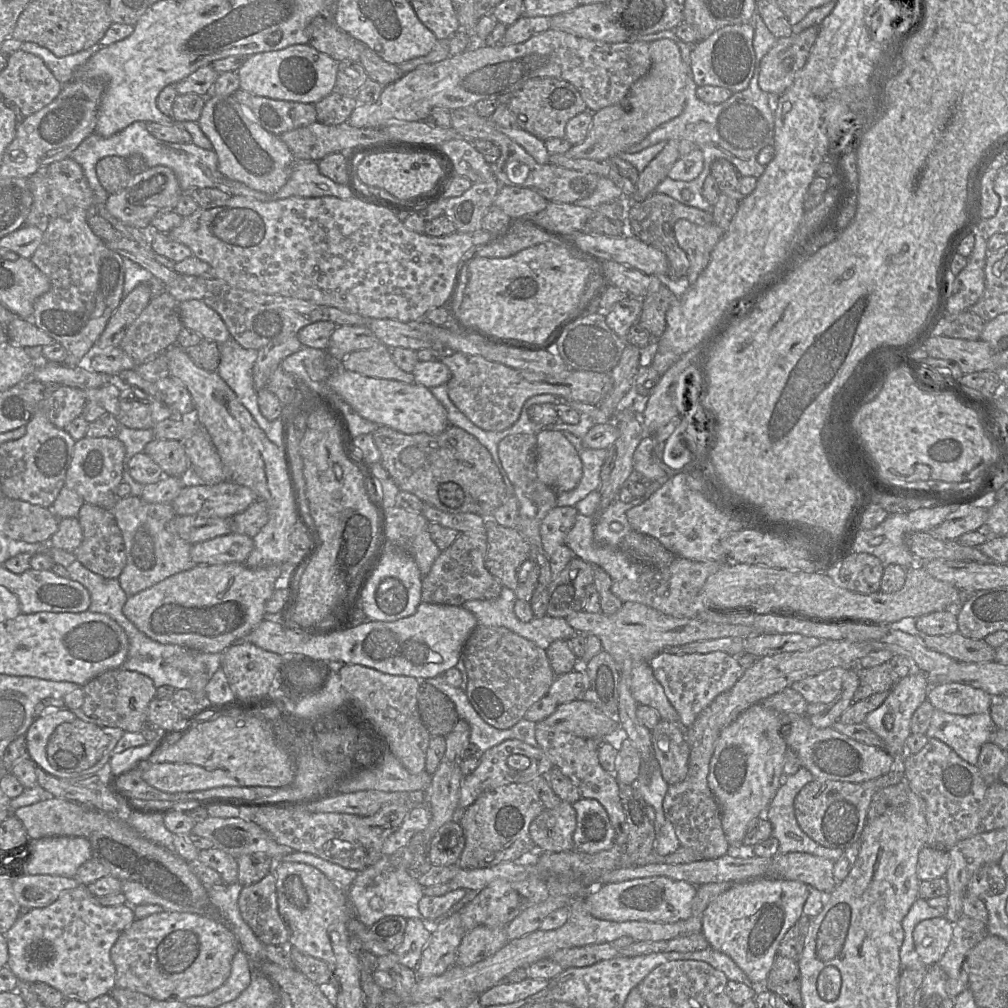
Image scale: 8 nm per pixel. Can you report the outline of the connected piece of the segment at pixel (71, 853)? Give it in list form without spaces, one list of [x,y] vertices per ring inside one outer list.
[[[54,836],[30,840],[23,874],[75,877],[79,867],[92,857],[86,837]]]

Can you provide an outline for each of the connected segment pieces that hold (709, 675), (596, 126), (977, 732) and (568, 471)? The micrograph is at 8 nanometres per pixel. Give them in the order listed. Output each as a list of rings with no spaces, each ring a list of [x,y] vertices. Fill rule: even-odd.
[[[723,651],[706,654],[660,652],[652,656],[648,662],[655,678],[663,686],[667,698],[678,712],[683,729],[691,727],[698,715],[718,695],[732,688],[745,673],[738,657]]]
[[[668,38],[650,43],[651,68],[630,88],[624,100],[593,113],[592,123],[585,140],[573,145],[565,155],[569,158],[609,160],[641,142],[661,124],[679,116],[685,106],[685,87],[689,66],[683,61],[677,44]]]
[[[935,709],[926,735],[944,742],[964,761],[976,766],[982,746],[990,742],[997,729],[990,712],[963,716]]]
[[[542,429],[536,434],[538,479],[557,493],[574,489],[583,475],[583,464],[563,431]]]

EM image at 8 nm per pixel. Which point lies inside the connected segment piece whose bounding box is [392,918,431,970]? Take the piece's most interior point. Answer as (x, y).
(417, 933)

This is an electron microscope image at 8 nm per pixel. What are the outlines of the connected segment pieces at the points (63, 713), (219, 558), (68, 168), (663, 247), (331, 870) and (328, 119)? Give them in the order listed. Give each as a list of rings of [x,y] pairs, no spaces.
[[[68,708],[49,710],[36,717],[28,728],[26,736],[27,756],[33,763],[57,778],[67,778],[69,774],[54,769],[47,759],[47,744],[55,729],[62,723],[71,722],[77,716]]]
[[[231,532],[192,545],[190,557],[196,565],[244,564],[253,548],[253,538]]]
[[[70,157],[53,162],[28,179],[33,204],[25,222],[26,225],[37,226],[45,231],[51,220],[65,215],[74,208],[81,208],[90,213],[94,211],[94,192],[89,186],[82,167]]]
[[[654,192],[641,202],[631,202],[627,205],[627,233],[663,252],[668,260],[668,276],[673,280],[685,280],[686,284],[689,259],[685,251],[679,246],[673,231],[674,224],[680,219],[686,219],[700,226],[713,223],[712,213],[687,206],[666,194]]]
[[[305,852],[289,853],[283,856],[281,860],[311,865],[320,870],[342,889],[348,889],[359,873],[359,871],[344,868],[338,864],[334,864],[318,856]]]
[[[333,91],[314,104],[316,121],[325,125],[345,123],[357,105],[358,102],[354,97],[348,97]]]

